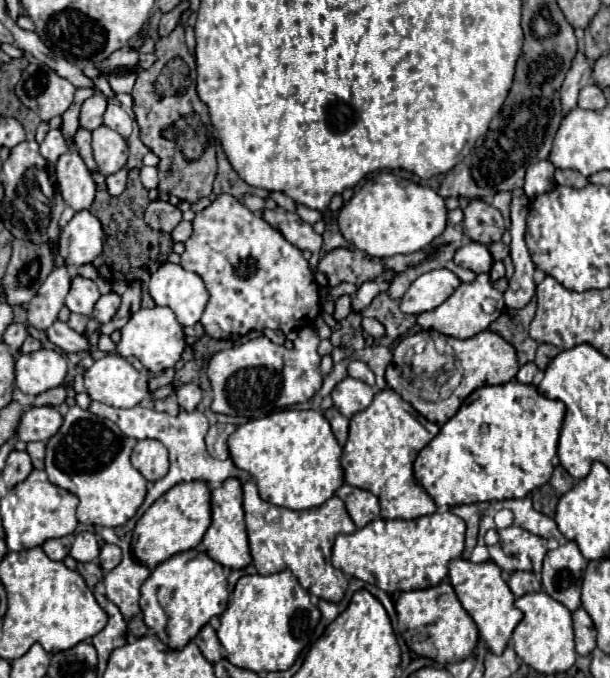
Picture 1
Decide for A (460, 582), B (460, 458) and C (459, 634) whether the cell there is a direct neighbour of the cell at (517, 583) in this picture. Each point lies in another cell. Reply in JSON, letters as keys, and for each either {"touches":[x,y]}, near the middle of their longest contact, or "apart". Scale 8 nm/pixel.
{"A":{"touches":[509,588]},"B":"apart","C":"apart"}

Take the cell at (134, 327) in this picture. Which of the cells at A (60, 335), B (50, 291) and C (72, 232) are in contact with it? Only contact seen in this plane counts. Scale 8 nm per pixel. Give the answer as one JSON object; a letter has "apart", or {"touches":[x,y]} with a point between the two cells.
{"A":"apart","B":"apart","C":"apart"}

